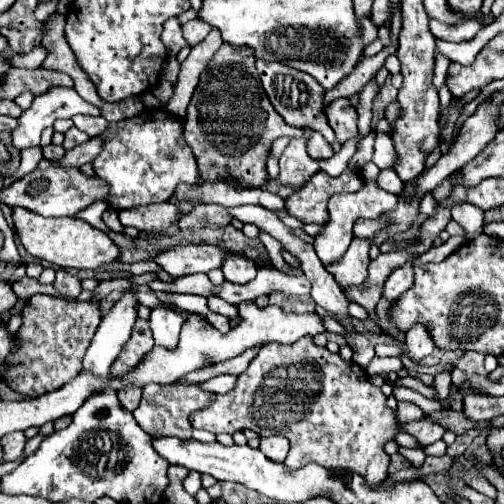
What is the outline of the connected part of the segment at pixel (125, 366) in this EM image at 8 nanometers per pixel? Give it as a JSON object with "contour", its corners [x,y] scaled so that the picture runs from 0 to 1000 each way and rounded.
{"contour":[[[274,629],[262,653],[262,673],[254,677],[254,688],[246,688],[246,696],[238,700],[238,712],[230,712],[230,720],[222,720],[222,744],[242,744],[250,740],[258,728],[266,728],[286,704],[294,704],[294,696],[302,696],[306,688],[306,673],[302,673],[302,657],[294,649],[294,637]]]}

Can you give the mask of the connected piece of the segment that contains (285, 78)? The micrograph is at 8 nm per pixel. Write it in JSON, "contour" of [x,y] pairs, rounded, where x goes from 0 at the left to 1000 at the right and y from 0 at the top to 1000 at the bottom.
{"contour":[[[512,117],[508,133],[516,145],[520,173],[536,196],[536,204],[544,208],[544,216],[560,228],[560,236],[579,252],[615,252],[615,256],[639,264],[639,272],[659,288],[663,284],[663,260],[651,248],[647,228],[639,220],[643,177],[635,173],[635,165],[627,165],[627,157],[619,157],[611,145],[595,145],[571,129],[560,129],[560,125],[532,125],[532,121]]]}

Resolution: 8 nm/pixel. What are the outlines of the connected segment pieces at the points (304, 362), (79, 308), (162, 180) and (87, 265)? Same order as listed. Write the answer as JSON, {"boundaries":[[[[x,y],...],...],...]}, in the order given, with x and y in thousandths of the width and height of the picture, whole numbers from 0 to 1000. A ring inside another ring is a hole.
{"boundaries":[[[[615,669],[591,673],[579,685],[532,681],[512,704],[496,716],[492,732],[472,748],[472,760],[448,784],[429,784],[429,796],[377,823],[377,839],[385,851],[405,851],[417,859],[456,859],[468,855],[508,855],[516,867],[560,863],[575,875],[571,923],[579,931],[595,931],[607,919],[631,919],[655,935],[714,938],[730,962],[750,962],[770,946],[774,907],[762,895],[762,879],[778,875],[790,855],[790,835],[782,815],[766,808],[762,780],[730,756],[730,744],[706,720],[683,716],[671,700],[655,700],[647,688],[627,688]]],[[[67,585],[44,613],[44,649],[32,657],[40,673],[32,696],[16,708],[4,756],[52,788],[75,788],[119,772],[131,756],[163,736],[167,696],[175,692],[179,665],[198,645],[194,601],[179,597],[123,597],[95,585]]],[[[298,212],[262,236],[246,236],[246,244],[226,244],[226,252],[238,252],[238,260],[206,284],[206,300],[183,319],[187,343],[218,371],[218,411],[242,419],[270,407],[321,403],[337,395],[357,363],[397,363],[377,292],[353,284],[365,264],[357,232],[333,224],[325,212]]],[[[32,411],[24,415],[24,438],[28,438],[28,454],[40,470],[40,482],[48,486],[48,494],[75,518],[95,518],[111,530],[135,534],[194,534],[206,522],[230,518],[234,510],[234,490],[218,478],[218,470],[198,458],[187,454],[183,446],[175,446],[171,438],[159,438],[151,431],[99,431],[87,435],[83,427],[71,427],[56,415]]]]}

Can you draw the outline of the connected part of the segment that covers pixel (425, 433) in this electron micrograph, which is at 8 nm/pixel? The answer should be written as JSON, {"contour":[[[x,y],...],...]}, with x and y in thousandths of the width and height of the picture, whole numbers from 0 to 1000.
{"contour":[[[829,831],[817,839],[802,839],[794,845],[794,855],[806,855],[810,863],[817,863],[829,875],[829,887],[841,891],[849,883],[857,883],[861,875],[877,871],[881,863],[881,847],[849,835],[849,831]]]}

